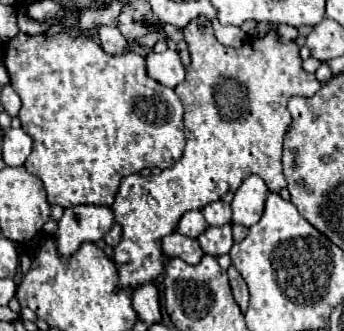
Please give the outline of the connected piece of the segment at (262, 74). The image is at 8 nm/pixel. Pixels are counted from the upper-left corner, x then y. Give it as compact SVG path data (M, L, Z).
M196 21L188 23L184 29L184 39L188 41L188 51L192 57L190 67L186 69L186 79L174 89L184 105L184 129L186 129L186 147L180 161L156 175L128 175L120 181L116 201L112 205L116 223L122 225L122 241L114 247L114 261L118 263L120 287L138 287L142 283L154 281L164 271L164 253L162 237L176 231L180 217L190 209L202 209L212 201L222 199L228 191L236 191L242 181L250 175L260 175L268 189L278 193L286 187L282 175L282 143L284 135L290 129L292 117L286 109L286 103L292 95L314 95L320 89L316 77L302 69L302 59L298 55L298 45L280 43L276 29L272 29L262 39L252 39L240 49L224 47L214 37L210 25L202 31Z

